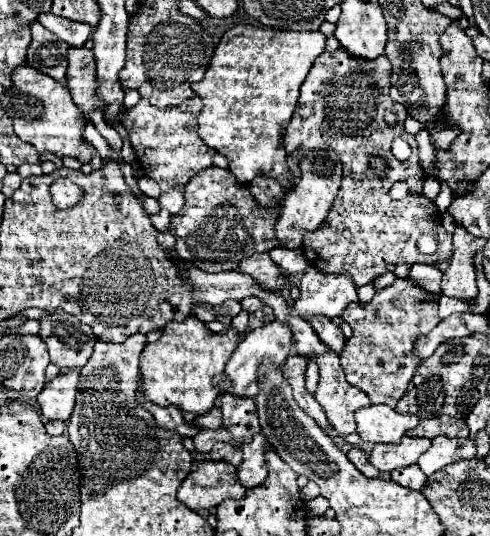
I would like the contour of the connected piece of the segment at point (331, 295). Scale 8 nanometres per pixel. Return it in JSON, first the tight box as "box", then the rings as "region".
{"box":[291,268,357,318],"region":[[[309,268],[299,282],[301,296],[293,302],[291,310],[299,318],[323,314],[329,318],[341,316],[349,302],[357,302],[357,286],[353,279],[343,274],[323,274]]]}

